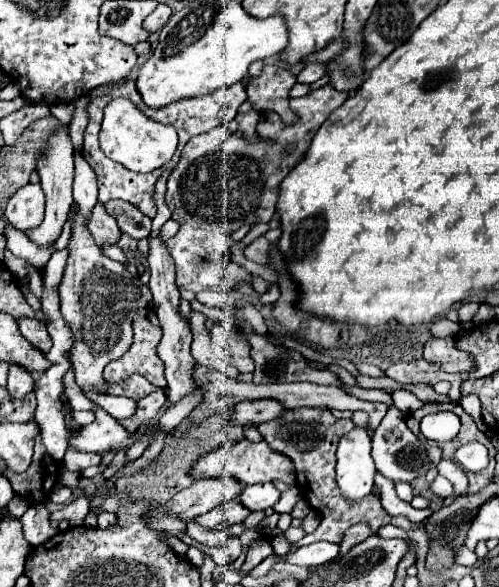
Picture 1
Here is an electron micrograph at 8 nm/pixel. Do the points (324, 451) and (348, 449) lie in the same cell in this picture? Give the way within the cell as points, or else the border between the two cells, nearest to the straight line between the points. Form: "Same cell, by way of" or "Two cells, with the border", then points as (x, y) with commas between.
Two cells, with the border (356, 426), (355, 429), (349, 431), (339, 441), (336, 452), (337, 483), (344, 500), (352, 504), (359, 503), (359, 501), (365, 499), (373, 490)

